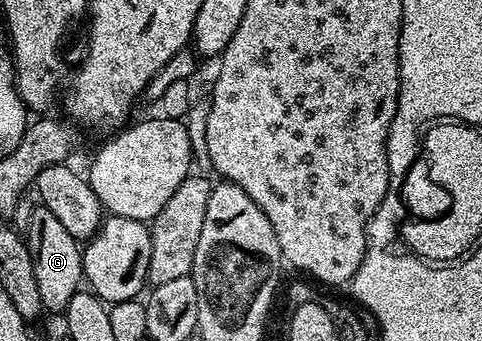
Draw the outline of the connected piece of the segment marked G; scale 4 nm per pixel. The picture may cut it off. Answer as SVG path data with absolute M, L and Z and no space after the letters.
M44 207L30 217L30 222L24 228L26 246L32 255L32 271L36 274L36 287L40 291L43 310L61 314L72 303L72 295L76 295L83 288L84 274L82 272L83 246L75 237L68 235L68 231Z

